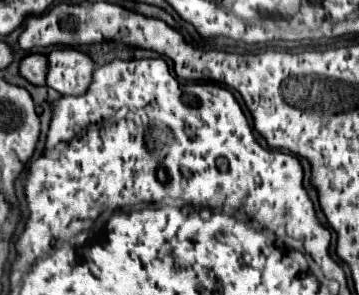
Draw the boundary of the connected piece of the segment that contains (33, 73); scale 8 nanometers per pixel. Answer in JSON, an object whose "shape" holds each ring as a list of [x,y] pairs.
{"shape":[[[27,55],[21,61],[21,75],[31,81],[33,85],[45,85],[45,75],[47,75],[47,57],[45,55]]]}

